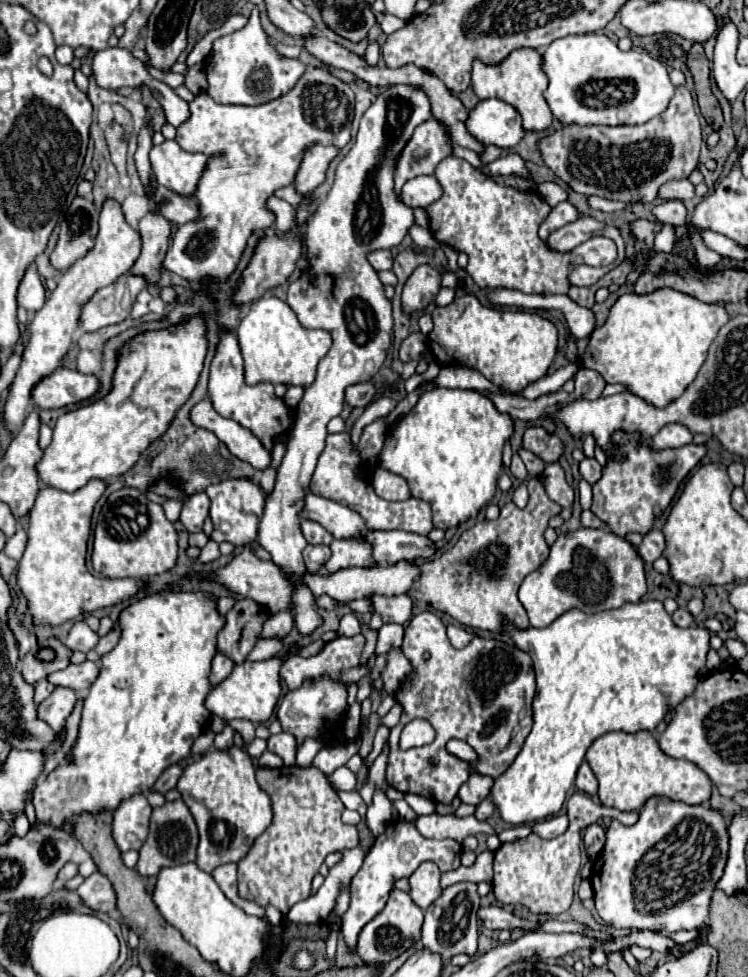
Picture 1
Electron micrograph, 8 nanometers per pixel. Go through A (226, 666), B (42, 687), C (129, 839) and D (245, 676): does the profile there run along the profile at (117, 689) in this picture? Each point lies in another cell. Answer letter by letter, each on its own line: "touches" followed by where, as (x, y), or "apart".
A: touches (210, 671)
B: apart
C: touches (128, 797)
D: touches (205, 704)

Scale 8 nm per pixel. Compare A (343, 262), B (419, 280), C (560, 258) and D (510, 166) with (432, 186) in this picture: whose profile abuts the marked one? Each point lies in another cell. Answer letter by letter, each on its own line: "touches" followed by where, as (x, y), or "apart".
A: touches (404, 203)
B: apart
C: touches (441, 194)
D: apart

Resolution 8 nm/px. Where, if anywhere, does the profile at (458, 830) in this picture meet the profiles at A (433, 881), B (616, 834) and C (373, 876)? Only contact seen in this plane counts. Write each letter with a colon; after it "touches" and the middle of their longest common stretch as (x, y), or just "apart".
A: apart
B: apart
C: touches (433, 838)

